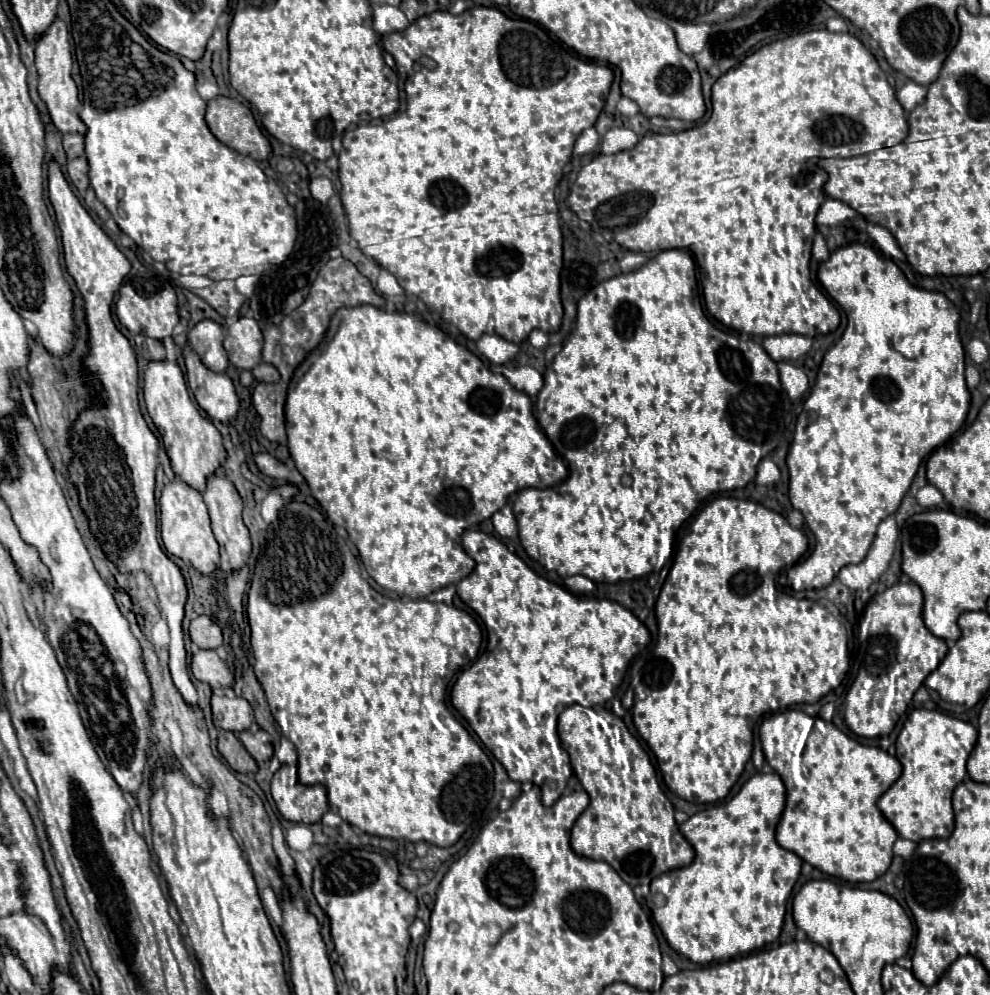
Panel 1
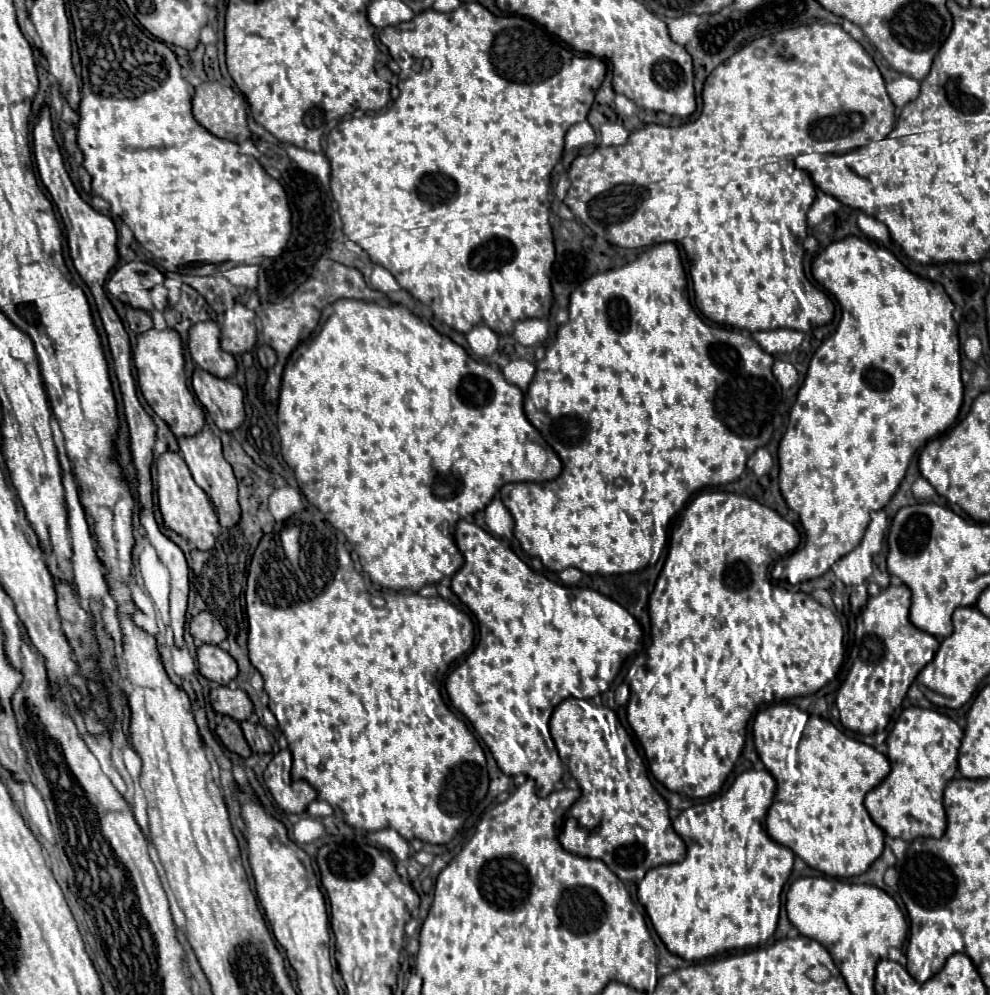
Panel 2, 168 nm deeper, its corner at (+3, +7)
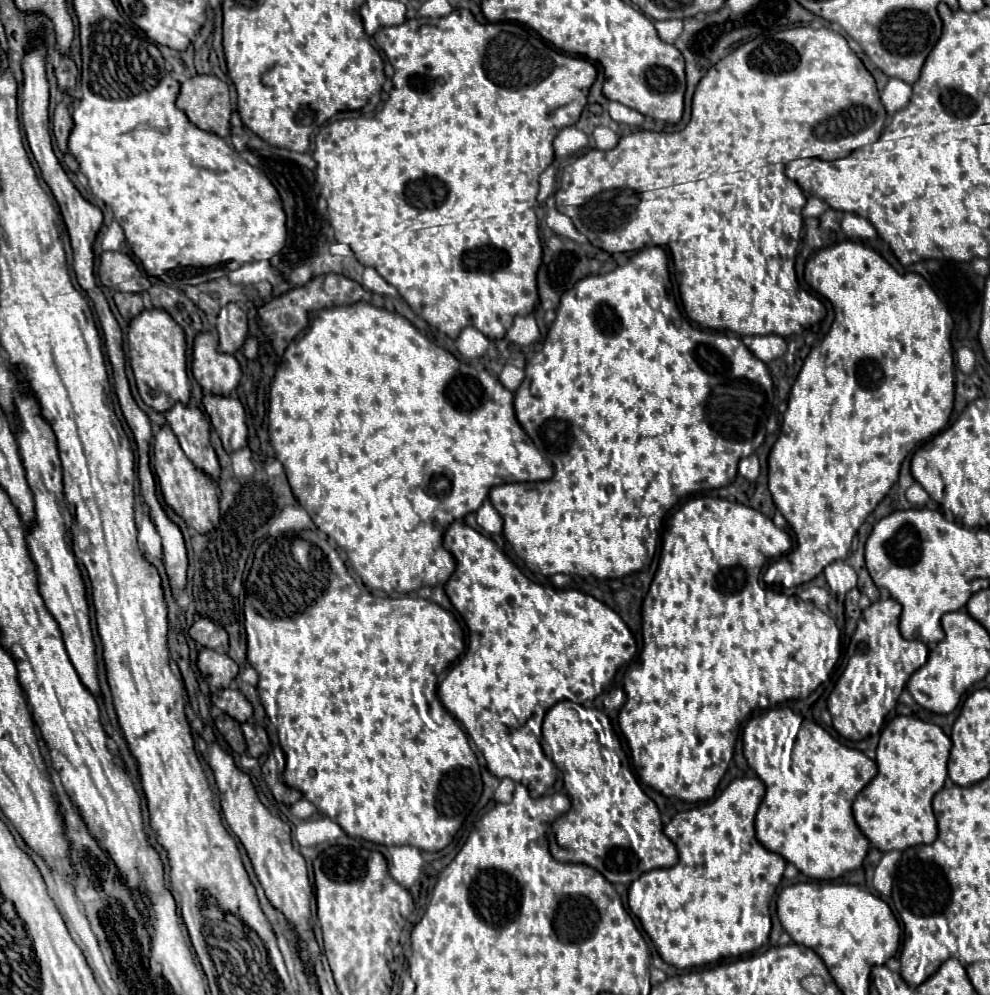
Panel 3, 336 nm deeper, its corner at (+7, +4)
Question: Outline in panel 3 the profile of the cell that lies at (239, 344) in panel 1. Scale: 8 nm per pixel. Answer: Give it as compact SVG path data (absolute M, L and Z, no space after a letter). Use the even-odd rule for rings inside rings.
M235 303L225 305L217 315L217 333L221 353L239 351L247 339L247 313Z

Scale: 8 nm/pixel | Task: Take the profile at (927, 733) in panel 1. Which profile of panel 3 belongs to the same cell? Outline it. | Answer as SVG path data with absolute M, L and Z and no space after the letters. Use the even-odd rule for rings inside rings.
M895 717L883 728L875 757L879 773L853 801L855 823L881 853L935 841L937 821L931 801L947 779L949 751L951 739L933 723Z

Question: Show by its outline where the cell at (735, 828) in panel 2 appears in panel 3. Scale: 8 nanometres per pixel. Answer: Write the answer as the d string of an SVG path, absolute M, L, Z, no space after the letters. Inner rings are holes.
M757 777L735 779L711 803L677 813L663 829L679 851L677 865L647 871L631 883L629 909L639 917L645 933L651 937L665 963L675 965L677 969L701 967L725 957L739 957L767 943L772 927L769 904L783 877L785 861L755 841L755 813L763 793L765 785Z

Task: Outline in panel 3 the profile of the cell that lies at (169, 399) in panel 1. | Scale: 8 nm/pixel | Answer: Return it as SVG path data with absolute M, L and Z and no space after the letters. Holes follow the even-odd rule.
M143 309L137 317L133 317L129 323L127 343L129 365L133 369L139 395L149 407L157 409L159 413L165 413L175 401L189 401L185 333L165 309Z

